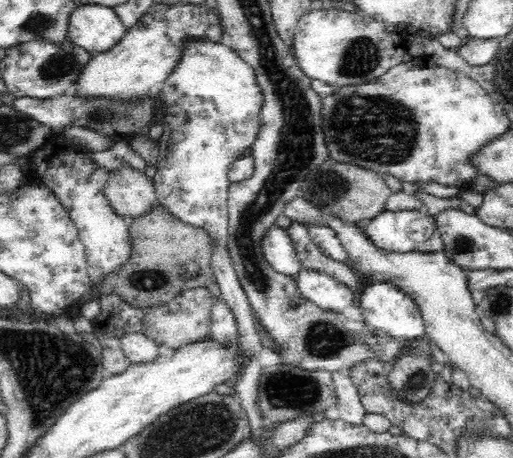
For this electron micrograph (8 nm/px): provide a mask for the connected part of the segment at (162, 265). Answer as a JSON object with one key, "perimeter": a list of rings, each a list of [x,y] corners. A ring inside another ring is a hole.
{"perimeter":[[[156,202],[148,212],[132,218],[128,228],[128,258],[93,282],[78,298],[82,304],[104,295],[118,295],[130,306],[146,308],[164,304],[182,290],[208,286],[210,280],[215,280],[210,264],[210,237],[202,227],[182,222],[163,204]]]}

